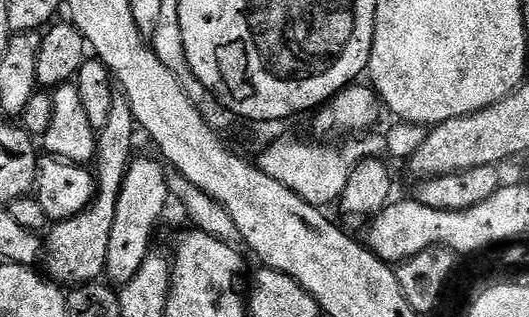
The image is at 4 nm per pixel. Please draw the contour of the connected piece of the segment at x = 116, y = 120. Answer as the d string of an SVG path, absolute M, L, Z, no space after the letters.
M115 93L112 108L108 111L108 124L97 131L98 153L96 155L96 181L98 191L88 209L74 218L53 223L44 238L44 267L51 282L63 287L83 286L85 282L99 281L104 275L107 264L109 237L115 220L118 203L126 172L135 157L134 137L139 137L137 122L128 108L128 100L121 93Z

